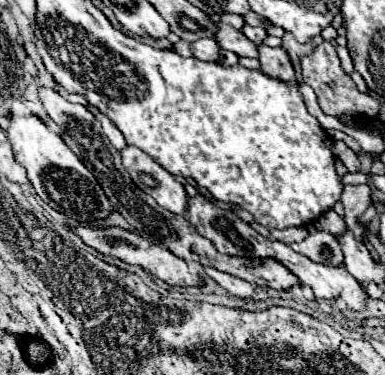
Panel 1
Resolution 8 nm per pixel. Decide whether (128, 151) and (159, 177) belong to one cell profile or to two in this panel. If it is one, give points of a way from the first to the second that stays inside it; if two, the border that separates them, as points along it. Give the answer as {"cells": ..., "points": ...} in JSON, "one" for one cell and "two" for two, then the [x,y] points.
{"cells":"one","points":[[141,156]]}

